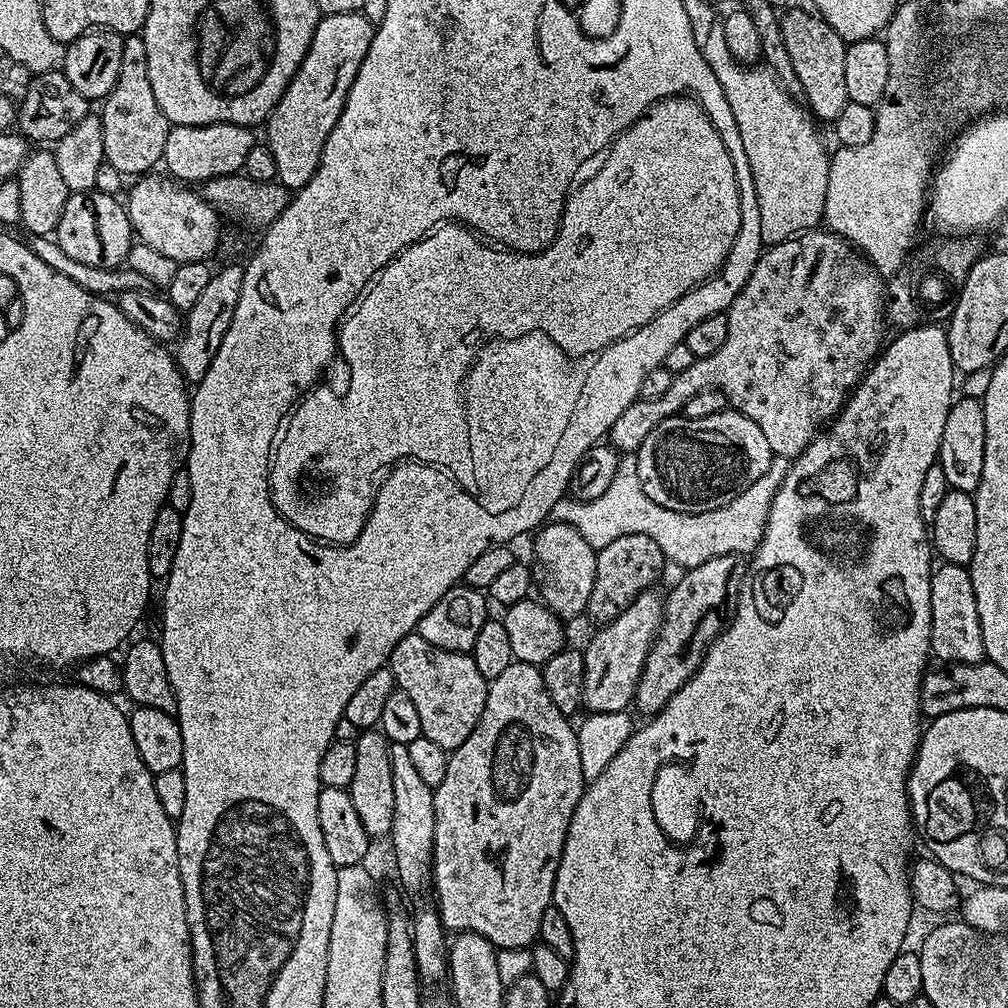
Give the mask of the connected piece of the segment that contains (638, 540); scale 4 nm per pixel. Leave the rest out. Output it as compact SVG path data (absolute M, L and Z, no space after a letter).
M622 534L622 538L614 538L610 546L599 549L596 554L594 570L594 590L590 590L587 619L592 619L596 626L614 622L643 592L653 587L652 583L666 567L662 550L658 550L658 542L654 538L646 538L646 534Z

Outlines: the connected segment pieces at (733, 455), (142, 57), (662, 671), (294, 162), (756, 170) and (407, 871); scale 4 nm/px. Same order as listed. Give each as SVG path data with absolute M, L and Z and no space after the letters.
M725 410L710 414L710 418L690 418L677 414L658 422L646 442L634 454L636 473L646 498L654 498L658 506L675 512L705 512L718 510L746 486L758 482L770 470L774 457L770 442L741 412Z
M143 35L124 36L122 70L118 70L118 82L112 93L104 97L102 107L104 109L99 109L98 115L102 122L102 146L106 163L115 166L125 178L139 178L151 173L155 169L152 167L164 159L166 134L170 125L154 99L154 89L150 87L150 66Z
M739 555L719 556L710 558L710 562L702 562L696 568L689 568L683 573L684 576L672 589L664 600L664 618L660 621L660 629L656 632L656 641L648 651L648 657L644 663L642 674L638 678L634 708L645 712L645 717L651 718L660 712L686 686L688 679L700 668L704 661L704 654L713 640L720 635L726 621L735 613L736 602L740 599L740 590L746 580L746 564Z
M363 12L321 15L314 30L314 38L306 50L306 58L302 58L294 78L288 84L288 89L284 91L282 98L274 106L274 110L268 115L266 121L266 129L268 128L266 143L274 154L276 180L285 188L289 190L305 188L310 182L310 178L314 178L320 165L322 150L326 146L326 138L330 138L330 130L334 130L334 126L342 114L344 103L350 94L350 86L354 86L354 78L370 50L370 42L375 33L376 28Z
M718 22L711 27L711 33L702 41L700 49L706 58L706 66L714 70L714 78L718 78L718 86L722 86L726 102L730 102L738 134L742 134L742 147L746 149L746 159L750 161L750 174L754 178L754 190L758 198L762 242L765 246L781 244L794 236L815 229L824 218L830 156L829 153L824 153L824 144L812 125L814 120L809 109L780 85L780 79L771 68L737 64L726 46L726 38L722 35L722 23Z
M407 744L389 747L390 774L394 774L394 822L390 833L392 856L396 859L396 876L405 893L424 892L433 887L434 858L434 789L422 782L410 758Z

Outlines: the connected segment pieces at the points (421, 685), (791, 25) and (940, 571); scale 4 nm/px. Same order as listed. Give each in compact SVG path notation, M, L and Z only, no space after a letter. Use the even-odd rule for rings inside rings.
M415 631L409 636L400 636L387 667L392 670L397 689L404 692L418 709L418 718L422 722L421 736L430 738L430 742L451 754L466 742L466 738L470 738L470 734L474 734L486 706L490 682L478 671L478 666L474 666L471 654L430 646L430 642Z
M792 6L780 16L782 42L786 42L790 62L794 62L794 74L798 74L798 82L802 82L807 107L818 120L834 122L838 114L842 114L842 106L849 101L845 77L846 43L823 16L805 8Z
M941 563L930 582L931 655L944 664L985 663L982 626L978 622L978 602L974 602L971 571L962 564Z

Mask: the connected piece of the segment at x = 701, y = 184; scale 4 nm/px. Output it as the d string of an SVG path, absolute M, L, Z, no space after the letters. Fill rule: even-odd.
M687 94L665 96L657 104L651 104L644 115L612 141L603 160L604 165L581 188L576 186L571 189L564 202L560 228L552 243L543 252L521 254L501 250L485 242L475 231L459 223L448 222L437 227L431 234L423 236L417 244L405 248L372 281L367 291L359 297L355 307L340 321L338 329L338 352L341 357L344 355L344 360L348 363L348 389L345 390L344 397L335 396L330 389L324 388L325 386L313 388L293 407L274 448L268 486L272 489L274 506L295 528L311 536L313 540L325 544L353 544L362 526L368 521L368 513L372 511L374 485L378 480L376 472L383 473L389 466L407 460L430 464L447 472L486 510L510 510L518 502L518 498L526 494L526 486L534 482L534 474L542 470L546 459L546 412L536 412L538 397L532 396L532 392L536 392L536 376L528 376L528 372L532 372L532 364L520 364L520 360L512 360L512 348L508 348L508 344L512 344L512 336L516 336L516 344L520 344L520 336L524 336L527 328L548 328L548 332L552 332L552 336L556 336L556 340L560 340L560 344L564 344L564 348L571 352L585 352L588 348L603 350L617 340L633 335L662 310L678 302L682 294L703 284L720 271L740 229L740 191L736 185L734 162L718 130L714 130L714 122L710 122L707 110L695 98ZM523 408L524 420L528 424L516 424L516 412Z

